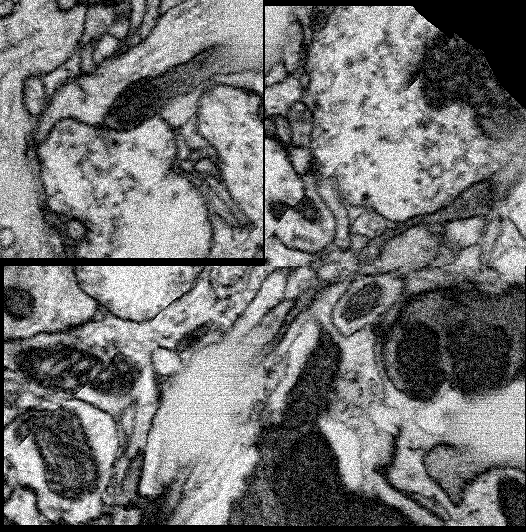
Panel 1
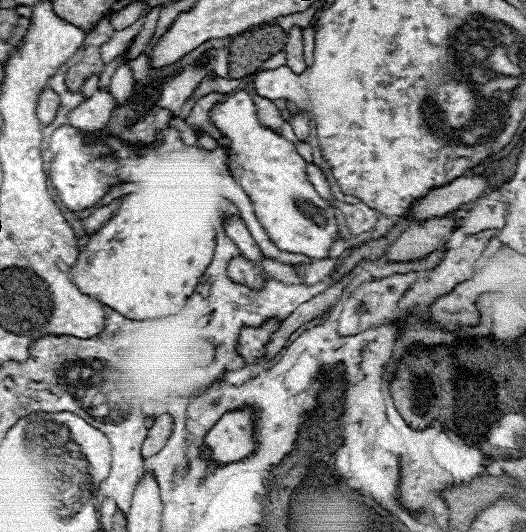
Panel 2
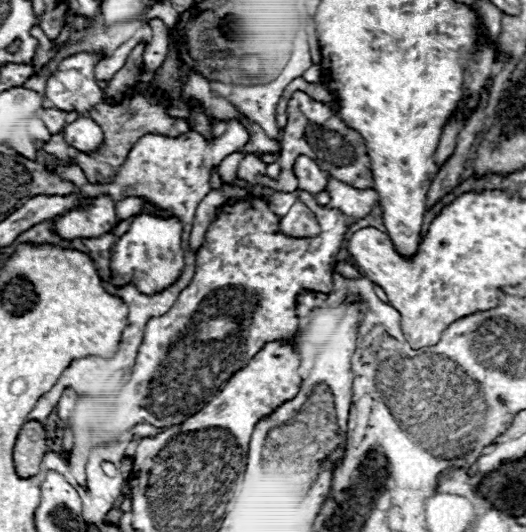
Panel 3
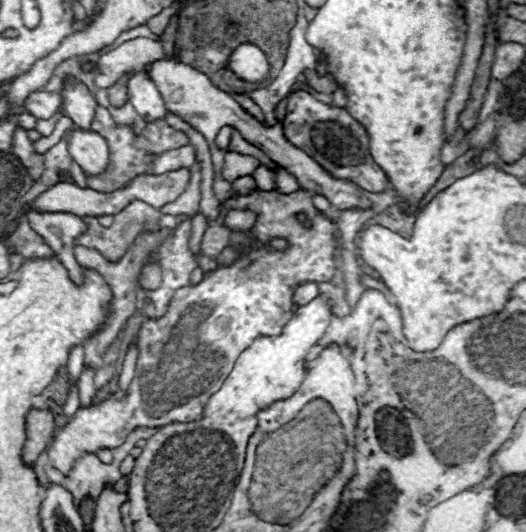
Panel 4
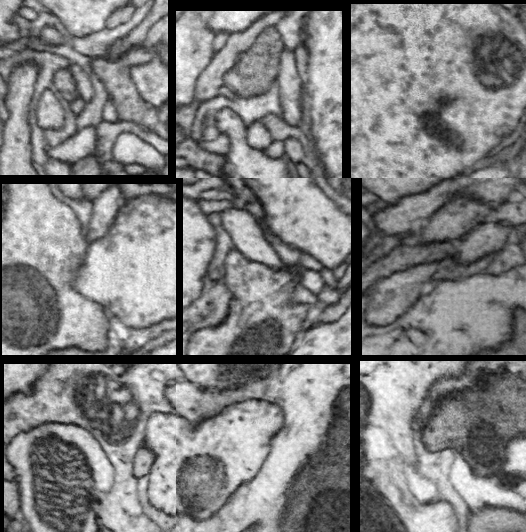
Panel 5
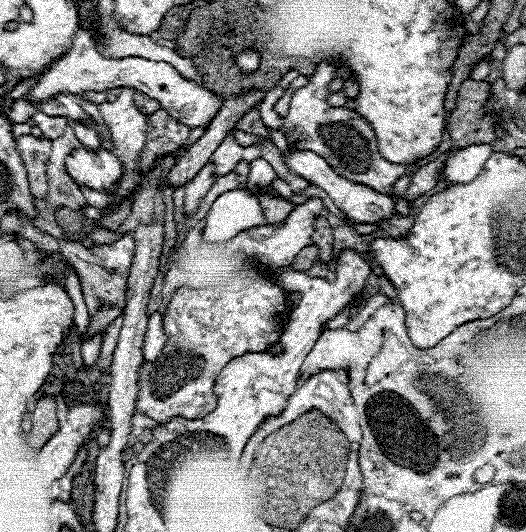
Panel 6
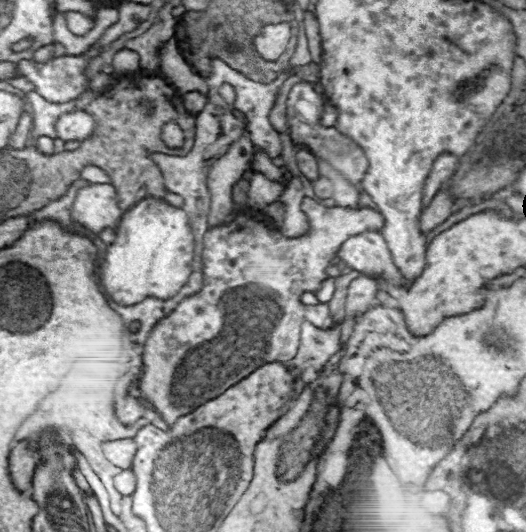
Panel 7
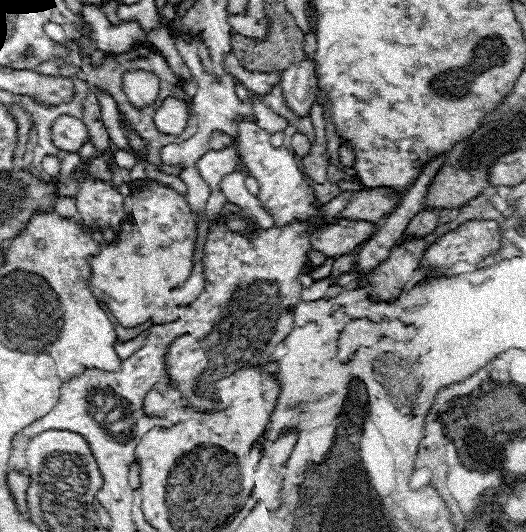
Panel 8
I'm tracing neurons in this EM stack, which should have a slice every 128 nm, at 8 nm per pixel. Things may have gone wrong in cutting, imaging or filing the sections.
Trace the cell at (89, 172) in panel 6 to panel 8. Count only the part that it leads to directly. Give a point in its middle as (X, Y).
(69, 134)

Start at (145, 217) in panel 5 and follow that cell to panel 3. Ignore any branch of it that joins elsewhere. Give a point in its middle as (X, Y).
(151, 256)

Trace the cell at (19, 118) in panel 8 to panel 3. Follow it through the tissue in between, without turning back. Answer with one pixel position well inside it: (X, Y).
(20, 140)

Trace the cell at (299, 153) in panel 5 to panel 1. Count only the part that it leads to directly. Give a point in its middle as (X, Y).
(301, 118)

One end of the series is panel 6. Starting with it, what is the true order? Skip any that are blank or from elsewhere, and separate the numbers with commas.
6, 4, 3, 7, 8, 5, 2, 1

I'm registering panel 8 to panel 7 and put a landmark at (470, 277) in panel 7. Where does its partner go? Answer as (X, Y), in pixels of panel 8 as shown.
(465, 263)

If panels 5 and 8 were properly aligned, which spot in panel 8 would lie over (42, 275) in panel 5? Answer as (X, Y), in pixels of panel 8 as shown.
(45, 283)

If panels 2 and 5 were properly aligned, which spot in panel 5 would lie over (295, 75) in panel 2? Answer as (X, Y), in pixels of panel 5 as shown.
(286, 86)

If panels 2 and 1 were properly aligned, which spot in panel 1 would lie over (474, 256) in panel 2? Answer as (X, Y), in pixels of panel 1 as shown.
(482, 255)

